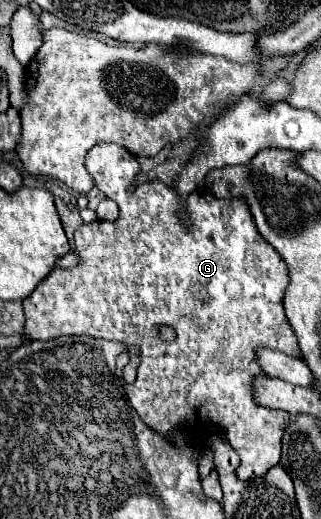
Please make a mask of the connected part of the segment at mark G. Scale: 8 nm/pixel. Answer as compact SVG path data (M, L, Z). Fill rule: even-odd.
M99 143L99 145L95 145L89 153L87 153L87 157L85 157L85 167L87 167L87 171L89 171L90 175L93 177L93 183L95 183L95 187L107 197L107 199L111 199L111 201L115 201L117 203L117 207L119 207L119 213L121 213L121 217L119 217L119 223L103 223L103 221L93 221L93 223L85 223L85 225L81 225L77 231L75 231L75 247L77 247L77 253L81 255L81 265L79 267L75 267L75 269L53 269L53 273L49 273L49 277L45 277L45 281L41 281L41 285L37 285L37 289L23 301L23 309L27 311L27 321L25 321L25 335L29 337L29 339L37 339L37 341L51 341L51 339L57 339L57 337L63 337L63 335L89 335L89 337L95 337L95 339L107 339L107 341L119 341L119 343L123 343L125 347L127 347L123 353L117 359L117 376L122 376L123 367L129 363L131 359L131 355L129 353L128 347L137 347L139 349L139 367L137 367L137 379L135 379L135 383L127 383L124 378L119 378L123 387L125 387L125 391L127 391L127 397L129 397L129 401L131 401L131 405L133 405L133 409L139 413L139 417L143 419L143 423L147 425L147 427L151 427L155 433L159 433L159 435L163 435L167 441L173 441L173 435L171 433L187 433L189 437L191 437L191 441L195 443L195 439L199 439L199 445L203 445L203 441L207 439L207 433L211 433L211 431L217 431L217 433L223 433L223 437L231 443L231 447L239 453L239 459L241 459L241 463L239 463L239 467L237 467L237 479L241 479L241 481L249 481L249 479L253 479L253 477L261 477L265 471L269 471L271 467L275 467L277 463L279 463L279 457L281 457L281 435L283 435L283 429L285 429L285 421L289 421L289 415L285 413L285 411L275 411L275 409L267 409L267 407L259 407L259 405L255 405L253 403L253 395L251 395L251 381L253 381L253 377L255 375L261 375L261 369L259 369L259 365L253 361L253 349L257 349L257 347L261 347L261 345L267 345L267 347L271 347L271 349L277 349L277 351L283 351L283 353L289 353L289 355L295 355L295 357L299 357L299 349L297 349L297 339L293 337L293 331L289 329L289 323L285 321L285 313L283 313L283 305L281 305L281 301L283 301L283 293L285 293L285 287L287 287L287 269L285 269L285 263L281 261L281 257L275 253L275 249L267 243L267 241L263 241L263 237L259 235L259 233L255 233L255 225L253 225L253 219L249 217L249 209L245 209L245 203L243 201L217 201L213 195L207 195L207 189L205 189L205 195L203 195L203 189L197 189L197 191L193 191L193 193L189 193L187 197L185 197L185 201L181 199L181 195L179 193L173 193L173 187L167 187L167 185L161 185L161 183L143 183L143 185L139 185L137 189L135 189L135 193L127 193L127 187L129 187L129 183L133 181L133 177L137 175L137 171L139 171L139 165L137 165L137 159L133 159L125 149L121 149L119 145L113 145L113 143ZM179 213L187 213L189 215L189 221L181 221L179 219ZM163 325L169 325L169 327L173 327L173 331L175 331L175 339L173 341L165 341L165 339L161 339L159 337L159 331L161 331L161 327Z

